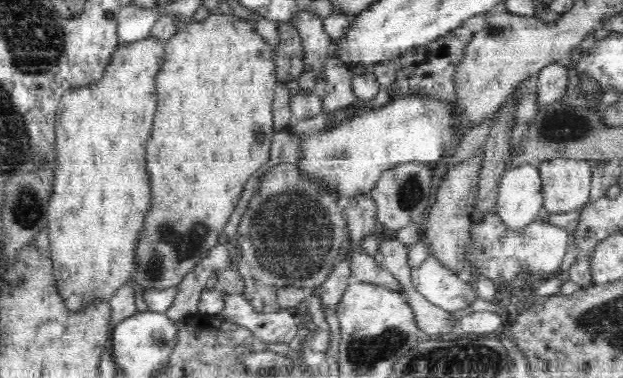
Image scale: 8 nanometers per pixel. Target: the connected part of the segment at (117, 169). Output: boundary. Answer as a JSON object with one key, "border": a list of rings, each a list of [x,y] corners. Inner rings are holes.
{"border":[[[152,32],[141,40],[118,42],[114,52],[110,54],[107,66],[103,69],[102,77],[98,81],[87,82],[86,85],[63,89],[58,100],[58,107],[53,113],[53,138],[55,144],[53,145],[52,154],[53,163],[50,168],[50,196],[48,198],[48,250],[53,260],[53,271],[58,293],[65,297],[65,300],[70,304],[70,308],[78,308],[84,300],[90,300],[94,296],[111,297],[118,287],[125,285],[128,276],[130,276],[131,261],[134,260],[134,246],[136,240],[138,240],[138,232],[142,230],[142,216],[146,214],[146,208],[150,204],[150,188],[146,184],[146,168],[142,168],[142,164],[144,164],[144,148],[146,148],[146,142],[150,138],[154,108],[156,108],[157,104],[157,76],[166,64],[167,42],[166,38],[156,37]]]}

